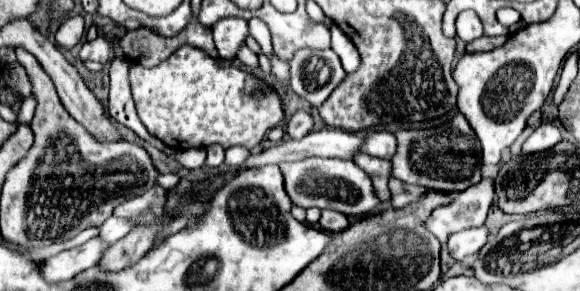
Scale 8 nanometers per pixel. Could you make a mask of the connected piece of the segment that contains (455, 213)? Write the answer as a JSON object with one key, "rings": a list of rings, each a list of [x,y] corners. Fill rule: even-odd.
{"rings":[[[484,178],[476,186],[460,192],[450,204],[438,206],[424,226],[444,244],[448,236],[454,232],[472,226],[482,226],[492,206],[492,200],[494,200],[494,182],[490,178]]]}

